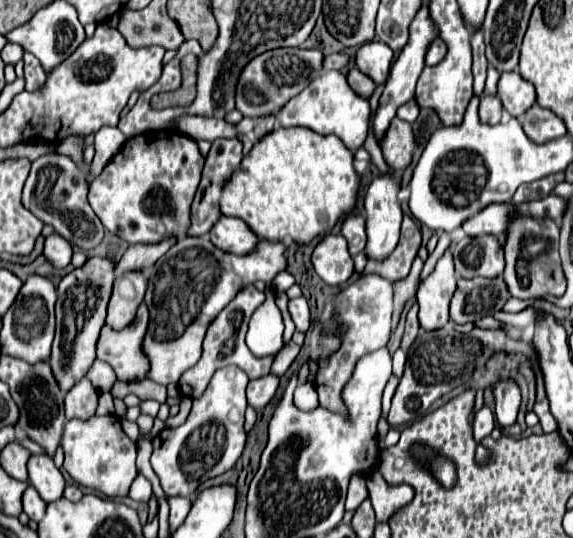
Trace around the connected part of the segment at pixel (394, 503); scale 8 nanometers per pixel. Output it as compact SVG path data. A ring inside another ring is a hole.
M374 471L368 475L368 495L370 495L370 501L374 505L376 519L388 521L394 511L398 511L400 507L404 507L406 503L412 501L414 491L408 485L390 487L384 481L384 477L378 471Z

